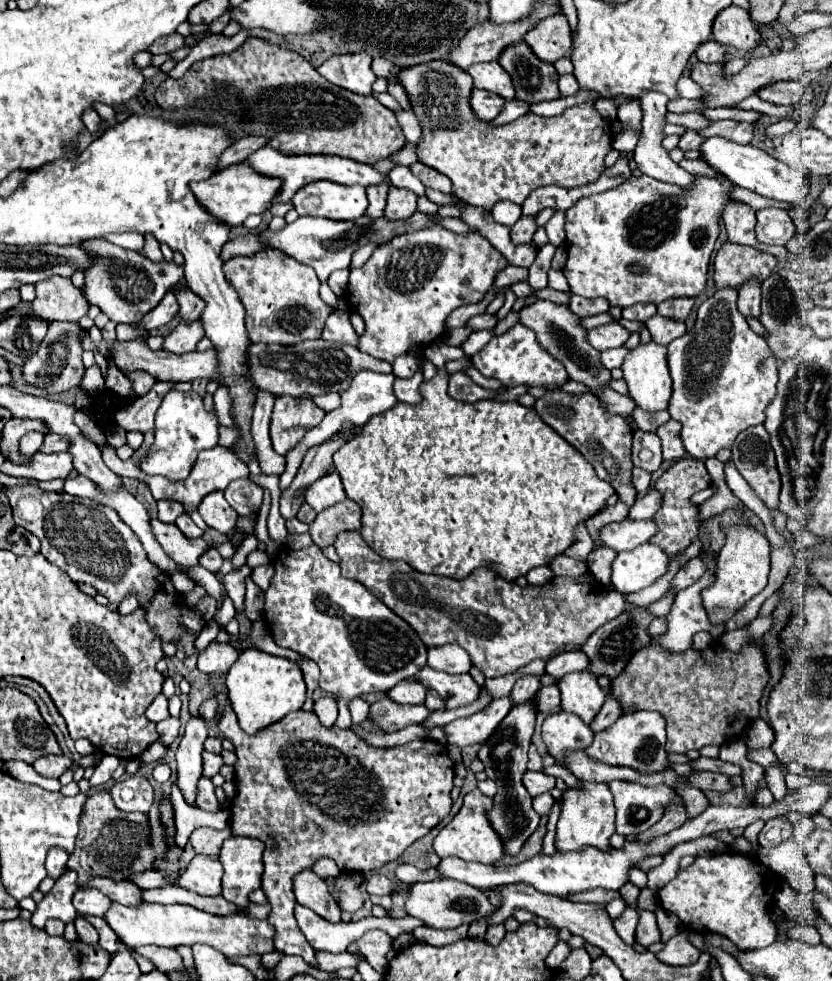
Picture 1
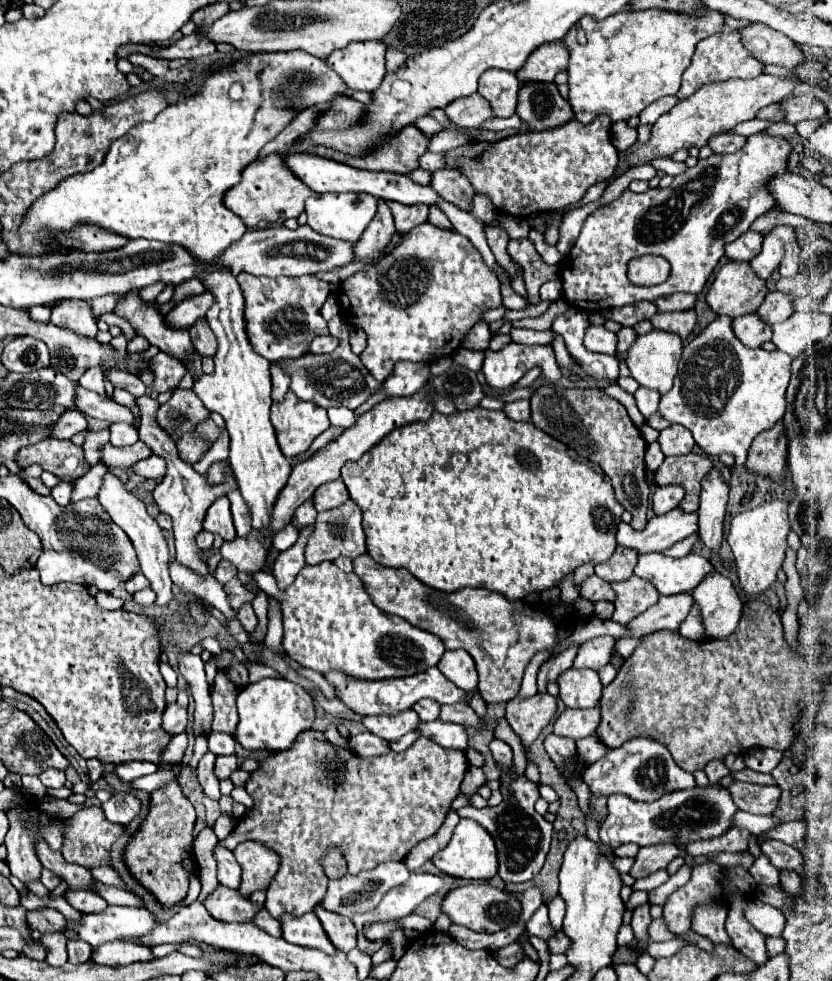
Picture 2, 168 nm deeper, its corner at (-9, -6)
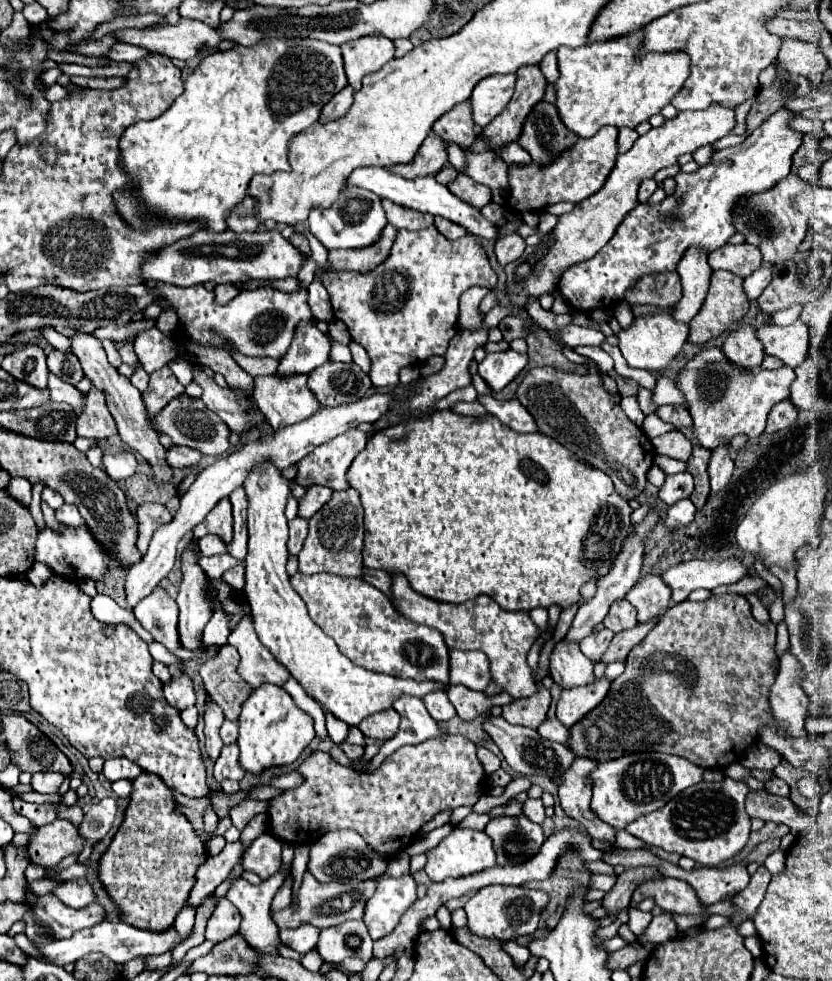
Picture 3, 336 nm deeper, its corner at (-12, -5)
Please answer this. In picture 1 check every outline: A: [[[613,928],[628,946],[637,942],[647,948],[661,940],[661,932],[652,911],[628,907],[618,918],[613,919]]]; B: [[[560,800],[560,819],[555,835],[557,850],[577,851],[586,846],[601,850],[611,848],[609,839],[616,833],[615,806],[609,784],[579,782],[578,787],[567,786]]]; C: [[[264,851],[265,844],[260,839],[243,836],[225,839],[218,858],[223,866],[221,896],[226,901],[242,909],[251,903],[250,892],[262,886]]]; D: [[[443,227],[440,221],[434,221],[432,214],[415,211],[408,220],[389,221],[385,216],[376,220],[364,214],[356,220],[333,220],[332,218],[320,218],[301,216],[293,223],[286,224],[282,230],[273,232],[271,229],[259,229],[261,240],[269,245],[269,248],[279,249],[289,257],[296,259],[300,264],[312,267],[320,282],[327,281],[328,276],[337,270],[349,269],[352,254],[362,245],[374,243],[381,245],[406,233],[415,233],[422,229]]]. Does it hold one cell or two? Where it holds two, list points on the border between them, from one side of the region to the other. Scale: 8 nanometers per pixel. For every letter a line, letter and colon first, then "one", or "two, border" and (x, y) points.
A: two, border (639, 910), (635, 926), (636, 942)
B: one
C: one
D: one

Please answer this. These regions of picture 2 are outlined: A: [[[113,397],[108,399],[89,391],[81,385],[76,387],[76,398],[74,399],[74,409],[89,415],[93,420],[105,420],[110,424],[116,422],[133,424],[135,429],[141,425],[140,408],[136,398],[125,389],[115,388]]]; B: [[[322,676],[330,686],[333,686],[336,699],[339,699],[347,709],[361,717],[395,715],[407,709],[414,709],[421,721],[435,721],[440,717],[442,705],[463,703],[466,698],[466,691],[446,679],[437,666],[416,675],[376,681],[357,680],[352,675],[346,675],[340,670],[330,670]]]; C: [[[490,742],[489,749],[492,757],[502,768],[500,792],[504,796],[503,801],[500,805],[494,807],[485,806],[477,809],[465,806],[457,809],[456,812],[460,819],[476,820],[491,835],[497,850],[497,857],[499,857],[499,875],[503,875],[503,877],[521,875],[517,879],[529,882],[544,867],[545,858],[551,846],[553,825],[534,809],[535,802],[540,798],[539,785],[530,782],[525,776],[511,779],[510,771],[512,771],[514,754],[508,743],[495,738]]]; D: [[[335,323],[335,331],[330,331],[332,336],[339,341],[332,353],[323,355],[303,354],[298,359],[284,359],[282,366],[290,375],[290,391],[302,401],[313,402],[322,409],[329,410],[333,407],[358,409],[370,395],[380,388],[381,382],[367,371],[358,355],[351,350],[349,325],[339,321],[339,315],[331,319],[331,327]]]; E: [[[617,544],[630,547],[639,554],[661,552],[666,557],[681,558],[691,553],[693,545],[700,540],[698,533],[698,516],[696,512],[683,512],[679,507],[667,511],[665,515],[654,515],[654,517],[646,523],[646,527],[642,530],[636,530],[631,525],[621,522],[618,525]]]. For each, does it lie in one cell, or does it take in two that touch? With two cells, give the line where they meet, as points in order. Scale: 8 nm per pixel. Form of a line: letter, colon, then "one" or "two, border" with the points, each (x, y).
A: two, border (112, 397), (116, 402), (123, 404), (130, 410), (133, 416), (133, 423)
B: two, border (442, 704), (426, 697), (418, 700), (412, 708)
C: one
D: one
E: two, border (697, 531), (674, 542), (661, 552)

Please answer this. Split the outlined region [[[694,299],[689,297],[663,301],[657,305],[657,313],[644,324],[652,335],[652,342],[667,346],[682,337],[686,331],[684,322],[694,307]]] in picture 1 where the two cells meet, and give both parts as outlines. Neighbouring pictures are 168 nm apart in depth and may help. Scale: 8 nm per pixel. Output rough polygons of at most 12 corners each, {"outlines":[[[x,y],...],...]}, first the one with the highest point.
{"outlines":[[[694,299],[663,301],[657,305],[662,317],[684,323]],[[658,312],[644,325],[652,342],[667,346],[687,333],[684,323]]]}

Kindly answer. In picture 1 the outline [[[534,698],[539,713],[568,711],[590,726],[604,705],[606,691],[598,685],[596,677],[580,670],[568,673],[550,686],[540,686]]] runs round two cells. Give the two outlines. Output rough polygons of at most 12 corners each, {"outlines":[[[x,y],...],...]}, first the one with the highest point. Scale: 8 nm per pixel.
{"outlines":[[[586,670],[556,681],[561,710],[590,726],[606,691]],[[557,683],[540,686],[534,698],[539,713],[561,710]]]}

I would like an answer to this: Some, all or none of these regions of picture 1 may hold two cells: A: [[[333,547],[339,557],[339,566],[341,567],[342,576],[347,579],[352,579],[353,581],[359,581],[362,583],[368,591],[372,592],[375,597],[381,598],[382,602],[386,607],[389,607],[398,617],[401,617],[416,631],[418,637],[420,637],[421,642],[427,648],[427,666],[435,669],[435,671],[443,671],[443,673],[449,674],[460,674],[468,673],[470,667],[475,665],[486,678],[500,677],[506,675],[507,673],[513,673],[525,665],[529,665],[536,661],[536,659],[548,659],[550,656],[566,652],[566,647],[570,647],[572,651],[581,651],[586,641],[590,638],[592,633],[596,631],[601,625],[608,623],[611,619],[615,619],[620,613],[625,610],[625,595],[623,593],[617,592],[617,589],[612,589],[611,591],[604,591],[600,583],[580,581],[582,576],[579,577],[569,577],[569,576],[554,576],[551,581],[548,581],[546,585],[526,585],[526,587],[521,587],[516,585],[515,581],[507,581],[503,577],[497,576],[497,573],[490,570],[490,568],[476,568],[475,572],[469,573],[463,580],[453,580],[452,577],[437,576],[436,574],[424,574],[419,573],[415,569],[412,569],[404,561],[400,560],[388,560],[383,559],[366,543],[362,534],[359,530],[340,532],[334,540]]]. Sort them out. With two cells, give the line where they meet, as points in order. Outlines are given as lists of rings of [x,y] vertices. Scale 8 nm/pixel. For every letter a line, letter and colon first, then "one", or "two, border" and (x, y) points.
A: two, border (427, 648), (451, 642), (456, 643), (468, 655), (473, 664)

